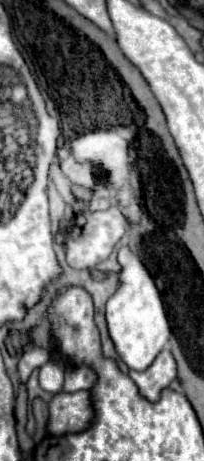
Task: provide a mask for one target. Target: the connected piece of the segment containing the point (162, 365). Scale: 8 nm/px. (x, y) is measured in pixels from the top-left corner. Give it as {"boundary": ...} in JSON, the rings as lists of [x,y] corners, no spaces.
{"boundary":[[[169,349],[161,351],[157,355],[157,359],[153,361],[153,365],[145,373],[129,371],[129,377],[139,387],[139,395],[151,403],[161,399],[161,393],[169,387],[169,383],[175,379],[175,375],[177,375],[175,359],[173,359]]]}

